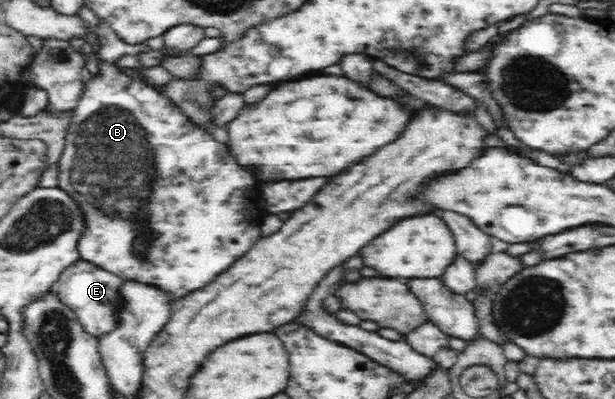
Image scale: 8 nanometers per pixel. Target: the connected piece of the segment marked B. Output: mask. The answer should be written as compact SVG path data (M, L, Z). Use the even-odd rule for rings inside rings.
M97 61L100 73L85 83L82 98L70 116L64 150L57 162L58 187L75 201L84 217L84 232L76 242L79 260L111 272L124 282L158 287L172 300L178 300L210 284L260 240L256 210L244 222L222 220L224 200L260 194L260 188L254 176L232 160L224 143L216 142L192 123L154 86L141 78L130 78L114 62ZM116 180L118 198L108 198Z

